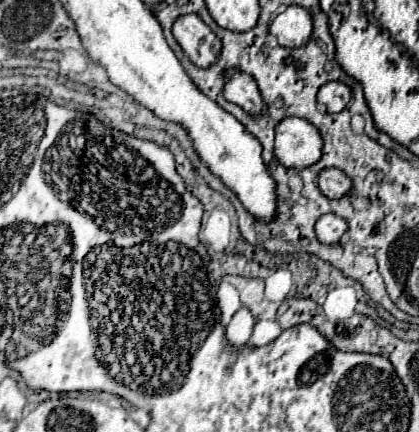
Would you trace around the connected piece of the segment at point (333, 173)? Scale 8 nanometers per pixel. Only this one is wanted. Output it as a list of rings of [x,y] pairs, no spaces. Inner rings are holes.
[[[325,169],[319,173],[319,189],[329,199],[341,199],[351,193],[353,183],[351,179],[339,169]]]

